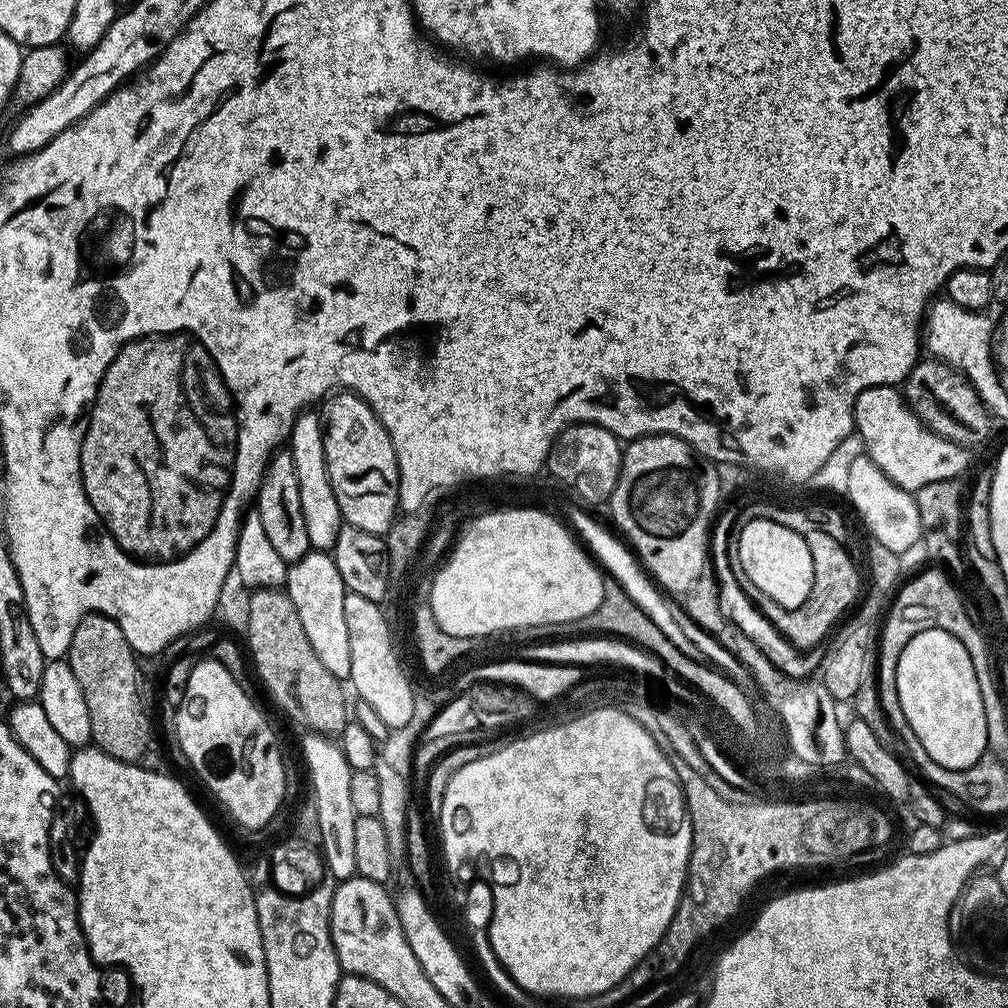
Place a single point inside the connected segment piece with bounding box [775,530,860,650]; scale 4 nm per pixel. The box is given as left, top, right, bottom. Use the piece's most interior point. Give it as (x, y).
(836, 580)

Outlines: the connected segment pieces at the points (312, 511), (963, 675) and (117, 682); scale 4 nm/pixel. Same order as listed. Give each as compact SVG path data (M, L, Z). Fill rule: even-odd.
M301 414L290 433L290 451L296 467L298 490L302 494L302 518L306 518L309 545L317 552L331 553L342 527L338 498L334 498L332 483L328 481L328 463L324 457L324 430L322 420L312 414Z
M947 628L922 630L906 642L894 675L894 700L902 706L910 730L918 734L926 754L950 770L976 768L989 751L984 699L968 650Z
M101 614L87 616L70 642L66 659L70 670L74 670L74 678L78 678L78 686L82 686L86 710L90 710L92 744L106 755L123 760L126 764L143 761L144 753L149 751L151 745L148 743L152 740L152 724L148 721L148 712L144 709L144 700L136 685L140 680L140 672L136 669L137 653L133 652L130 642L126 642L126 634L122 634L118 622Z

